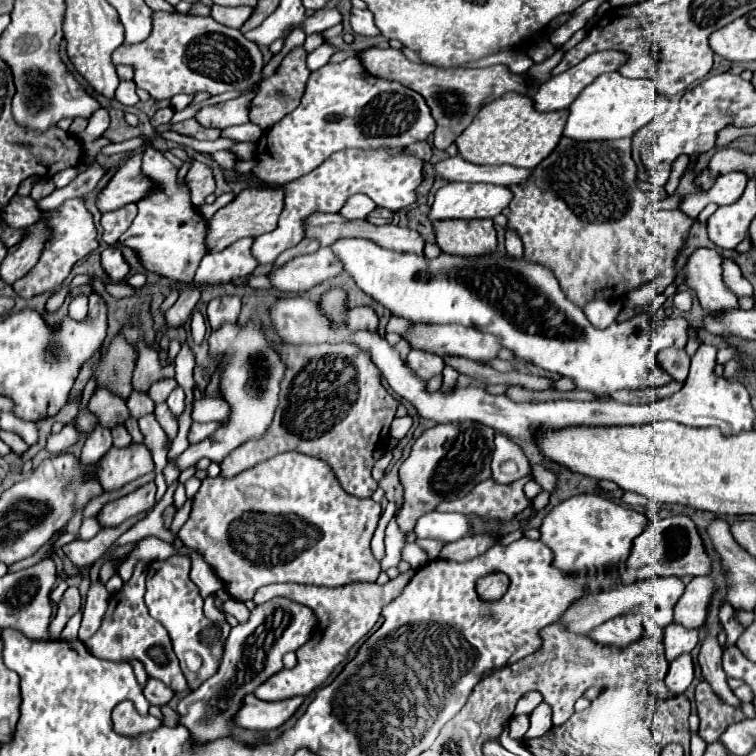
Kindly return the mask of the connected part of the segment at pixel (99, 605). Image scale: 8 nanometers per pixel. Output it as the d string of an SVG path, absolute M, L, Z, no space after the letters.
M96 579L90 589L88 589L88 597L86 597L86 605L84 605L84 613L82 613L82 627L78 633L80 641L88 641L100 627L100 619L106 611L108 605L108 591L104 587L104 583L100 579Z

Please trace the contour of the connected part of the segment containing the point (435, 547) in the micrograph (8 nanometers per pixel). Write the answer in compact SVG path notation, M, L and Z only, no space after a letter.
M416 539L416 545L428 553L428 559L436 559L438 553L440 553L440 549L442 549L442 543L436 543L432 539L426 539L426 541Z

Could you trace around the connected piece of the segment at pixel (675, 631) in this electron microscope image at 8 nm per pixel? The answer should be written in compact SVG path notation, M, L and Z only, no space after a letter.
M670 623L664 629L664 649L666 649L668 663L672 663L682 653L690 653L696 647L696 643L698 643L696 629L686 629L674 623Z

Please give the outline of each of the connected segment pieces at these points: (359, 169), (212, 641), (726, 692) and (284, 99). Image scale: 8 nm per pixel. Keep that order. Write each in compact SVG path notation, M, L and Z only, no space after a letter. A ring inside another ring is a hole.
M338 151L328 157L320 167L302 175L294 181L284 183L284 209L298 211L298 239L304 237L304 219L314 213L336 213L342 209L346 199L354 193L366 193L378 207L388 211L400 211L414 203L416 187L424 181L422 161L400 151Z
M174 555L164 561L152 561L148 565L144 599L146 599L150 615L154 619L158 619L170 633L172 647L180 659L188 687L198 689L202 685L202 681L210 679L218 671L222 655L224 655L224 641L228 639L232 627L226 621L210 621L204 615L204 609L202 609L204 599L202 599L198 587L190 581L190 559L182 557L182 555ZM186 651L194 651L202 657L202 667L198 671L190 671L186 667L186 661L184 661Z
M708 635L706 641L702 643L700 653L698 653L698 663L702 667L704 679L708 681L712 691L722 699L722 703L739 707L740 699L730 691L730 687L726 683L726 673L722 669L722 647L720 647L716 635Z
M302 47L292 49L284 61L280 63L280 67L276 69L276 73L270 79L264 79L258 87L258 93L252 101L252 111L250 111L250 121L260 125L262 129L270 129L274 123L278 123L284 115L288 115L290 111L294 111L306 91L306 81L310 77L310 71L306 67L306 51Z

